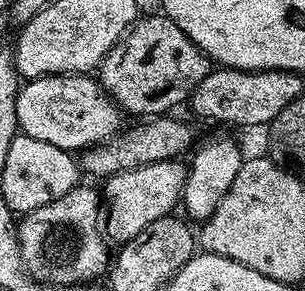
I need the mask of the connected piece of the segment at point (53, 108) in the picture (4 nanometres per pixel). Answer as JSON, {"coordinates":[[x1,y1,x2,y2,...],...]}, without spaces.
{"coordinates":[[59,75,27,80,18,91,16,115,21,132,32,139,44,139,44,143,52,143,52,147,71,151,85,151,92,145,111,140,123,124,123,114,118,106,90,75]]}

